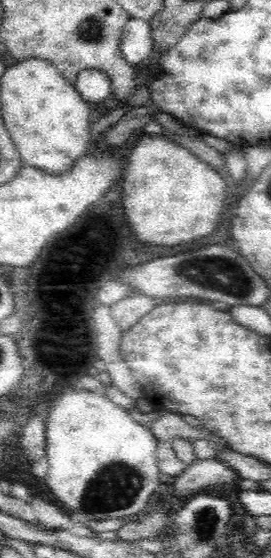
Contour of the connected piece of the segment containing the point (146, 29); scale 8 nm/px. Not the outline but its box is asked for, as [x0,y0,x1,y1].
[121,18,154,65]

